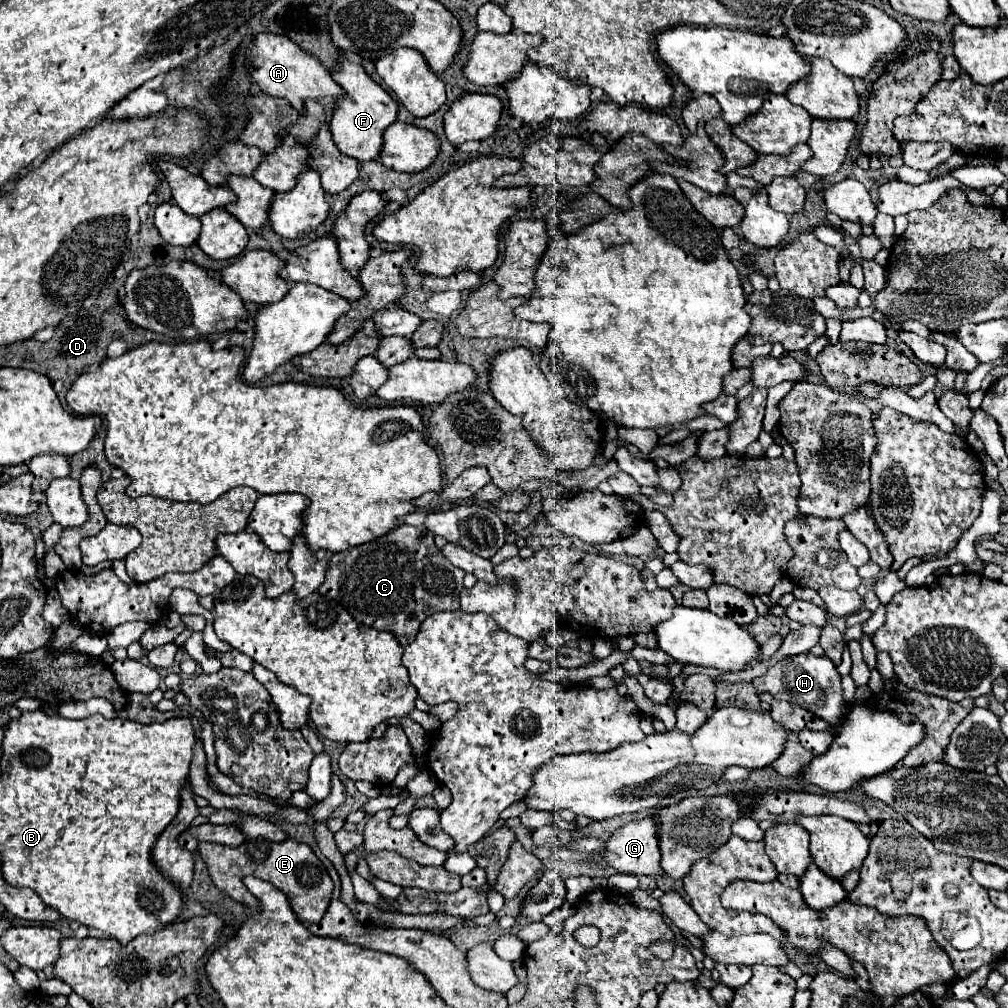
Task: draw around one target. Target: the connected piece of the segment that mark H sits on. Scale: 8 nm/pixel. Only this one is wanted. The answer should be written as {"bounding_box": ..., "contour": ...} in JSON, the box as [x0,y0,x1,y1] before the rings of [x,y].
{"bounding_box":[752,653,848,727],"contour":[[[800,653],[800,655],[794,655],[790,659],[778,661],[774,667],[768,669],[766,675],[756,677],[752,681],[752,685],[754,685],[758,695],[770,693],[774,699],[802,705],[804,709],[812,711],[816,717],[824,719],[828,725],[842,727],[846,721],[848,701],[842,695],[844,693],[842,691],[842,675],[838,673],[836,665],[826,655],[814,657],[810,653]]]}

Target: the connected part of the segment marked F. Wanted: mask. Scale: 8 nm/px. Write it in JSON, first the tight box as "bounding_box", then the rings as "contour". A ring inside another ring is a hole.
{"bounding_box":[330,55,398,163],"contour":[[[346,55],[340,57],[340,67],[338,71],[332,71],[332,77],[346,91],[346,95],[336,101],[336,111],[330,119],[334,143],[342,153],[354,157],[360,163],[380,159],[384,131],[398,119],[398,103],[378,83],[374,83],[360,65],[348,61]]]}

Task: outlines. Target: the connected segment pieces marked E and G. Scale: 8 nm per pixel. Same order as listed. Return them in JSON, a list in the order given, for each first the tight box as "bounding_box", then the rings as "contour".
[{"bounding_box":[198,837,334,923],"contour":[[[256,837],[256,839],[246,839],[240,847],[202,843],[202,845],[198,845],[198,849],[200,849],[202,859],[208,865],[210,877],[216,883],[216,887],[252,911],[260,909],[260,901],[256,901],[256,897],[246,889],[246,885],[242,885],[242,879],[246,875],[264,879],[264,881],[276,885],[280,891],[284,891],[294,913],[302,921],[318,923],[322,919],[322,913],[326,913],[326,909],[330,905],[334,883],[332,883],[326,867],[322,865],[322,861],[314,855],[314,851],[306,843],[298,843],[292,839],[276,843],[276,841],[270,841],[264,837]]]},{"bounding_box":[598,817,666,879],"contour":[[[646,817],[646,819],[630,821],[620,829],[616,829],[612,837],[606,841],[606,857],[598,861],[612,865],[618,873],[624,873],[624,875],[658,879],[658,877],[666,877],[666,873],[662,873],[662,867],[660,867],[660,857],[662,853],[658,849],[658,819]]]}]

